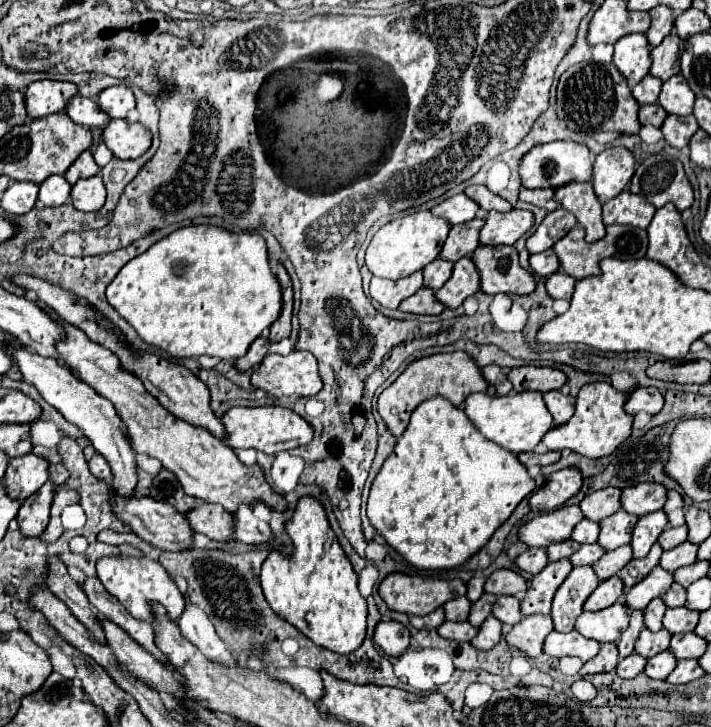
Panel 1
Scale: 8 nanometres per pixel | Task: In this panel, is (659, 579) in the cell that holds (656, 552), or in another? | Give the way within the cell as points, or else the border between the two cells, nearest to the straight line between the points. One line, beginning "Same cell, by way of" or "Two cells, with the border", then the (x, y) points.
Two cells, with the border (625, 591), (630, 590), (638, 582), (644, 580), (659, 565)

